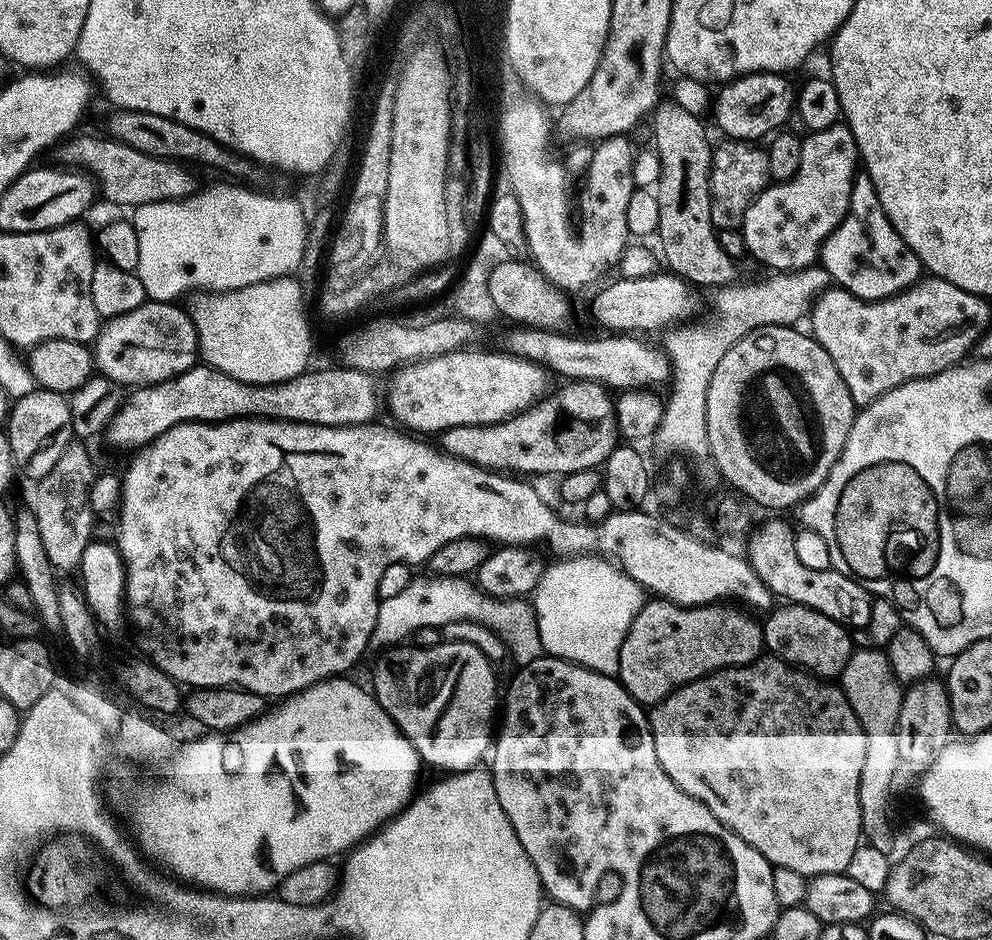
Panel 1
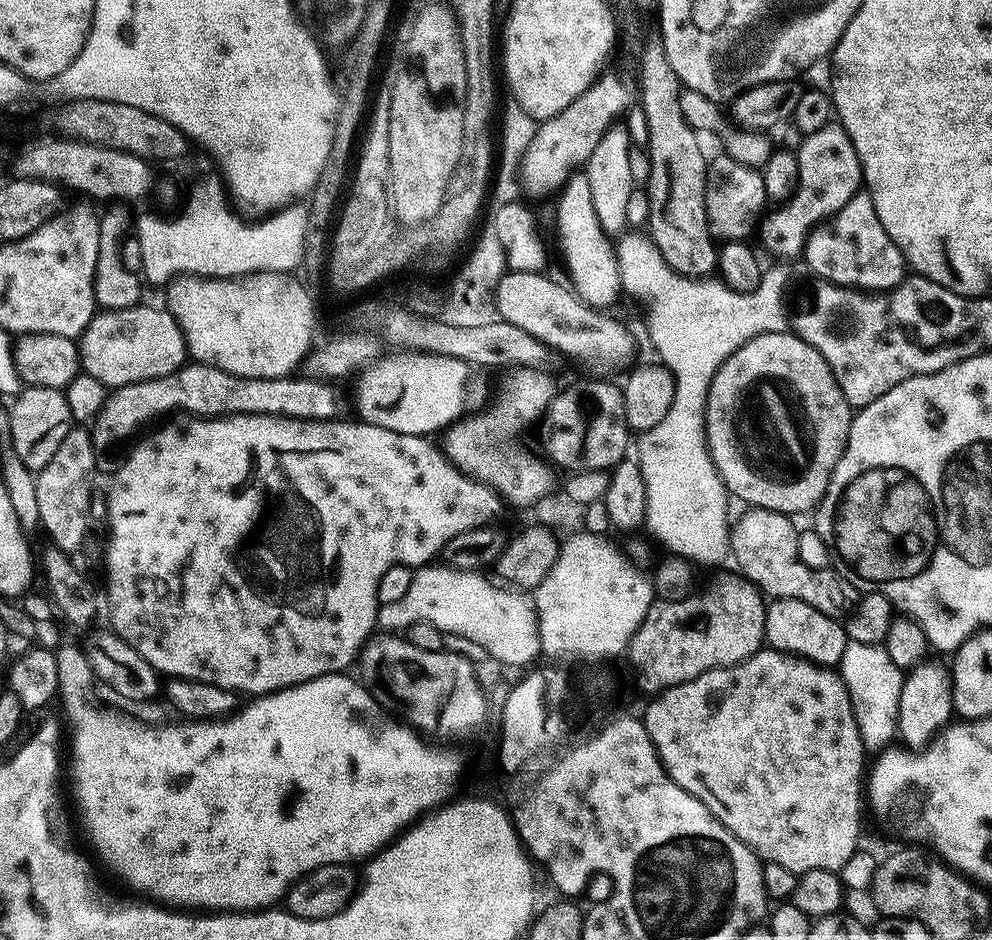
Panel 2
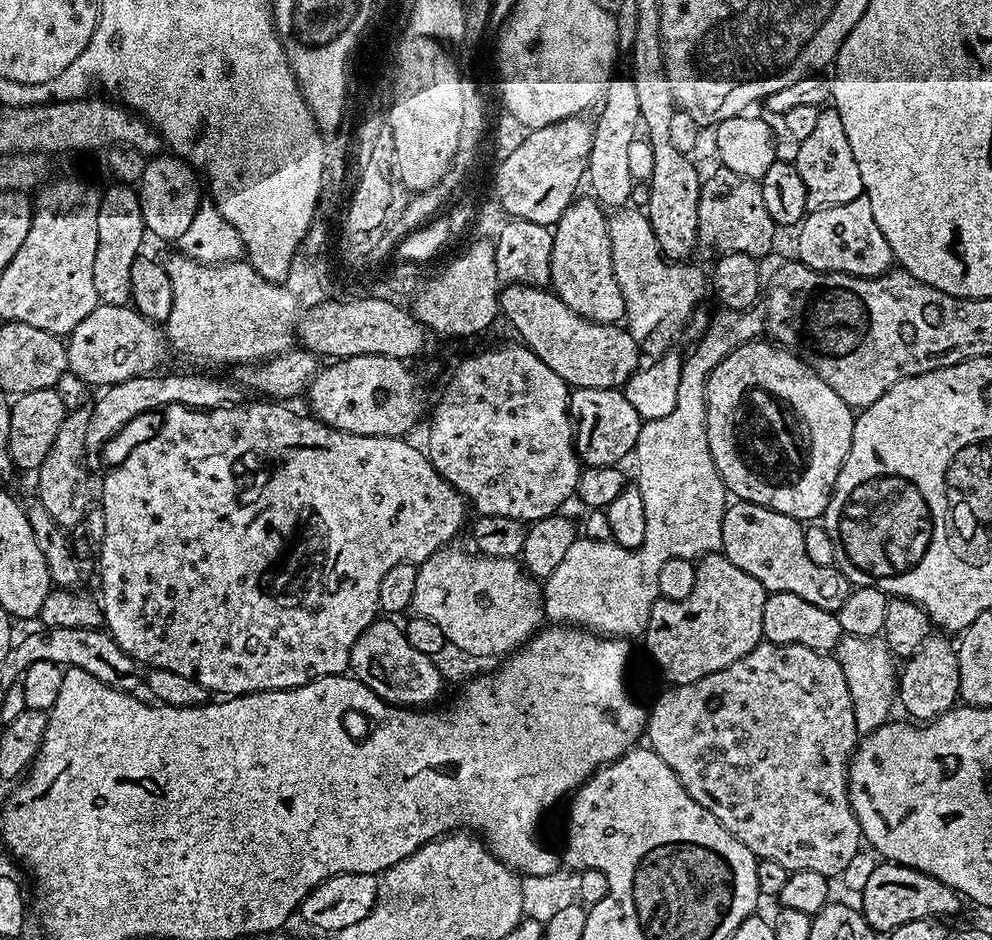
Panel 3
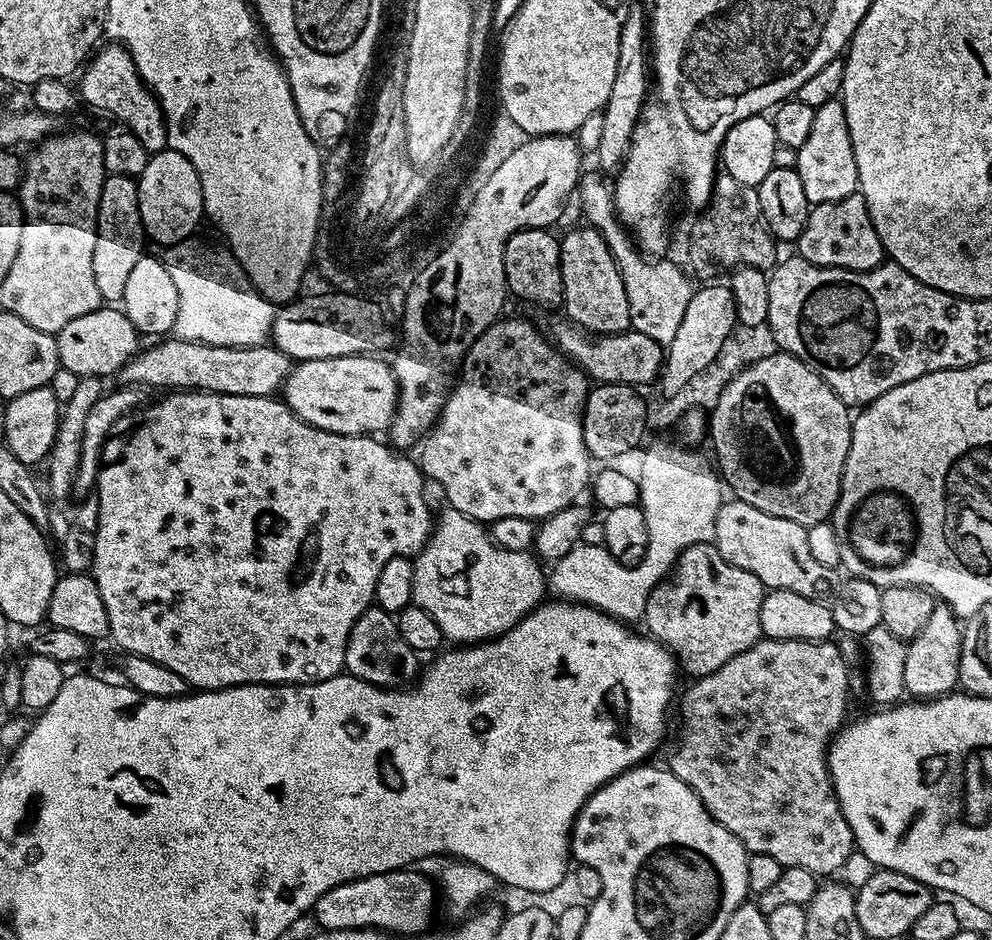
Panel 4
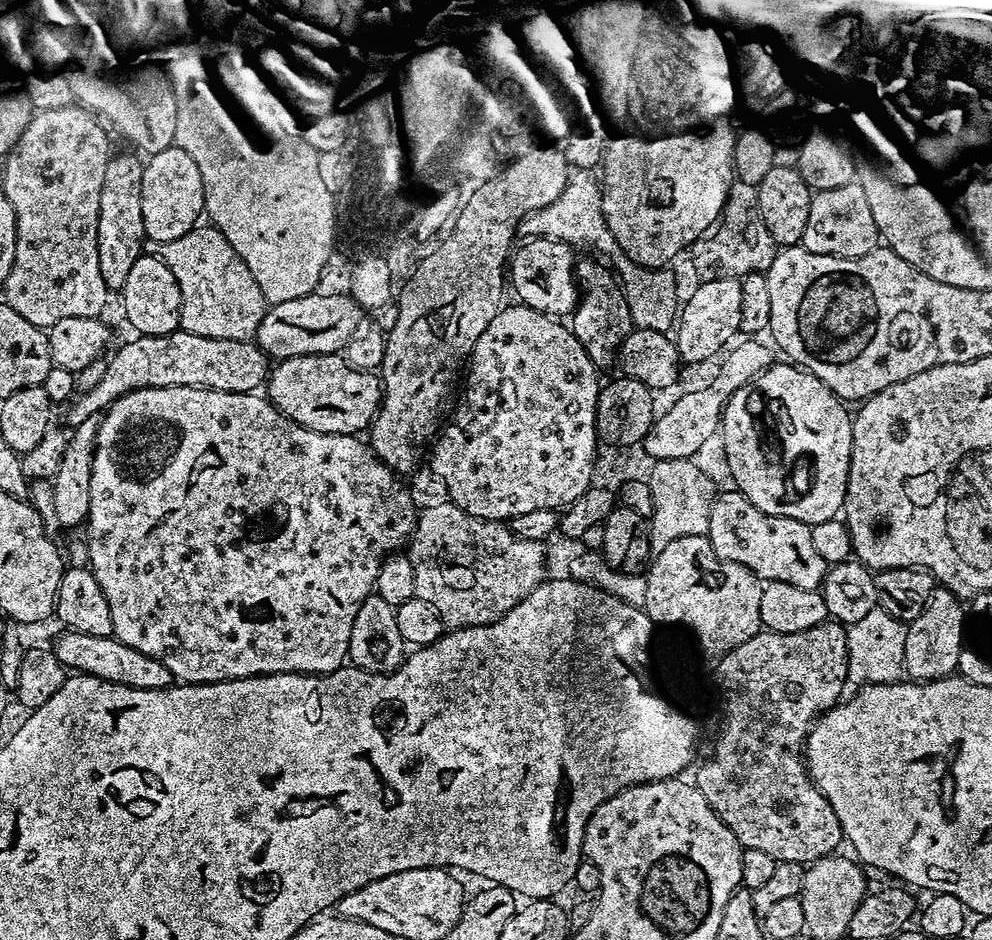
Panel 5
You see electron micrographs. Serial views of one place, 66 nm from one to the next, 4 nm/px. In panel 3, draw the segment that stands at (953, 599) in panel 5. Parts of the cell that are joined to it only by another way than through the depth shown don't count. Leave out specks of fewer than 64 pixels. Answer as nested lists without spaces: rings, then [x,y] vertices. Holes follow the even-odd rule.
[[[933,634],[914,650],[914,654],[903,661],[904,669],[900,668],[898,672],[898,702],[909,712],[911,719],[916,722],[927,722],[935,720],[943,712],[949,712],[957,703],[960,695],[960,657],[955,643],[948,640],[949,637],[944,634]]]

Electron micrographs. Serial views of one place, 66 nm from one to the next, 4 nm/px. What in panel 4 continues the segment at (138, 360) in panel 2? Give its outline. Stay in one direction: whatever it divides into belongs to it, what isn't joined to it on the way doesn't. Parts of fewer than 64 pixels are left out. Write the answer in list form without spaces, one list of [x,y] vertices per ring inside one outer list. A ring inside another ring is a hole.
[[[101,306],[74,322],[66,322],[62,330],[55,333],[60,366],[74,370],[76,376],[101,376],[108,378],[112,372],[119,373],[124,363],[132,359],[138,351],[138,333],[126,314],[116,306]]]

